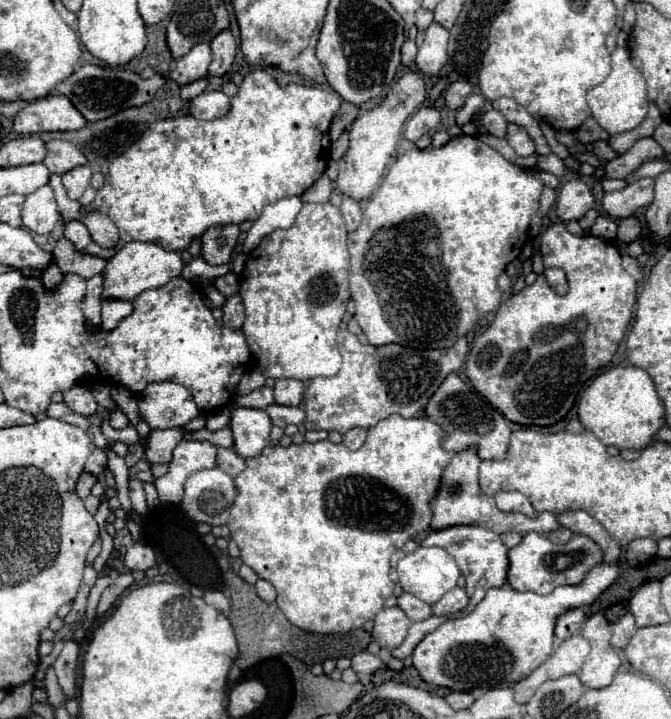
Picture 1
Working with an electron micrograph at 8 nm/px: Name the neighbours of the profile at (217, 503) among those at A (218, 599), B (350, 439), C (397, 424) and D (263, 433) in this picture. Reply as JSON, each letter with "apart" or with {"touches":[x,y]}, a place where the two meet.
{"A":"apart","B":"apart","C":{"touches":[233,499]},"D":"apart"}

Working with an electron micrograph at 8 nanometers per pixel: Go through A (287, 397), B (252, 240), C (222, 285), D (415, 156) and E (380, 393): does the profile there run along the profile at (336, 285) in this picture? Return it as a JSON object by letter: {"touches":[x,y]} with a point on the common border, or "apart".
{"A":{"touches":[292,378]},"B":{"touches":[277,229]},"C":{"touches":[238,283]},"D":{"touches":[349,256]},"E":{"touches":[340,360]}}

